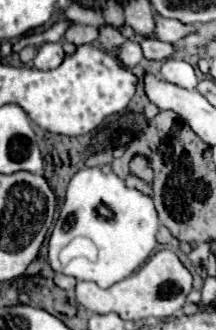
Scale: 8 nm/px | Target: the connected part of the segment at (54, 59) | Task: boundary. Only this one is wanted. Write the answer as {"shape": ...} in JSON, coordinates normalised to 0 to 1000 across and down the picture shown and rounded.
{"shape":[[[204,130],[194,142],[176,142],[167,173],[157,173],[157,203],[185,215],[213,209],[259,209],[278,203],[296,185],[296,148],[287,130]]]}

